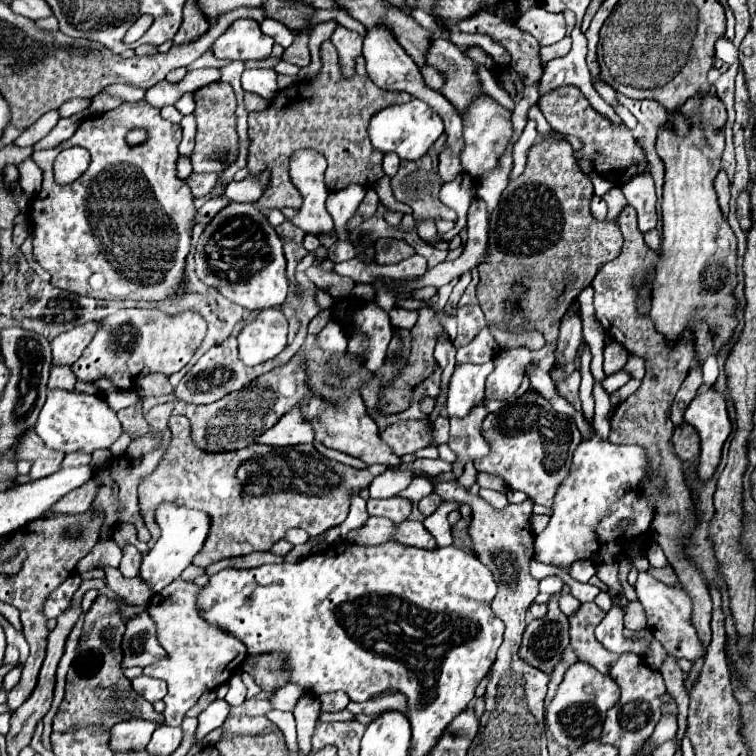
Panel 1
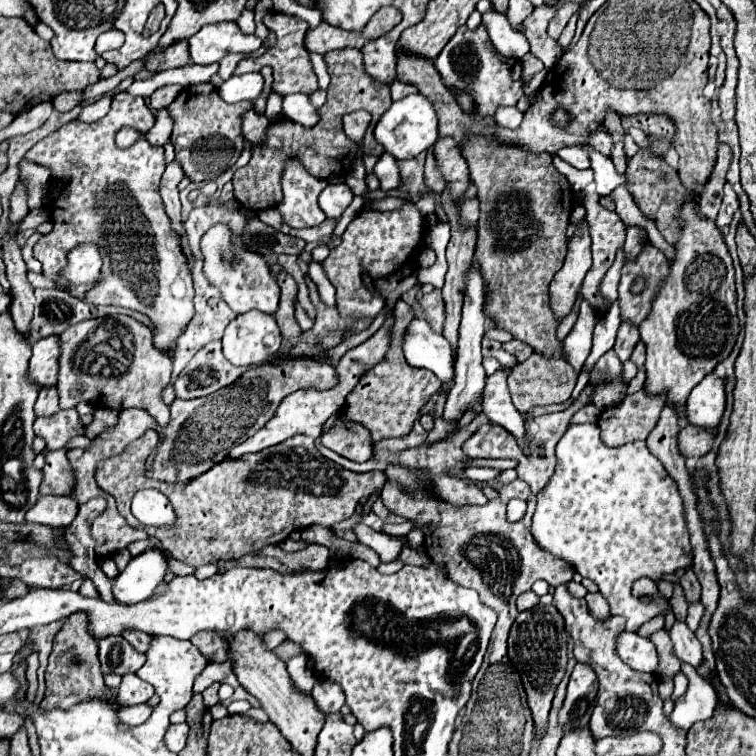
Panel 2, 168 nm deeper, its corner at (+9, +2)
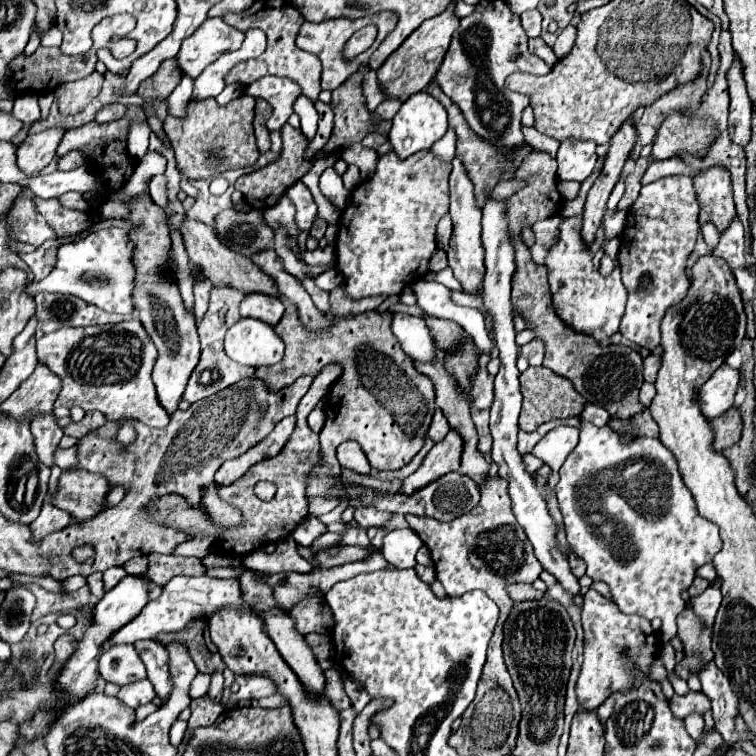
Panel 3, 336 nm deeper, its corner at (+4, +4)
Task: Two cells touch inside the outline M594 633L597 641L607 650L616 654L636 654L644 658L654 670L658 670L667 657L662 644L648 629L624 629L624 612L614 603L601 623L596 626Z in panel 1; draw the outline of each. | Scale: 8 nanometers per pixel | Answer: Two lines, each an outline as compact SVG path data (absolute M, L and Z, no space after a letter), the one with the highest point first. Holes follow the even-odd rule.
M614 603L594 633L597 641L613 653L632 653L641 658L649 654L650 646L645 638L624 635L624 612Z
M624 629L624 635L626 637L645 638L649 642L650 651L647 656L644 656L644 659L650 665L651 669L658 670L660 668L664 658L667 657L667 653L663 649L662 644L653 637L653 633L650 633L648 629L642 629L640 631Z

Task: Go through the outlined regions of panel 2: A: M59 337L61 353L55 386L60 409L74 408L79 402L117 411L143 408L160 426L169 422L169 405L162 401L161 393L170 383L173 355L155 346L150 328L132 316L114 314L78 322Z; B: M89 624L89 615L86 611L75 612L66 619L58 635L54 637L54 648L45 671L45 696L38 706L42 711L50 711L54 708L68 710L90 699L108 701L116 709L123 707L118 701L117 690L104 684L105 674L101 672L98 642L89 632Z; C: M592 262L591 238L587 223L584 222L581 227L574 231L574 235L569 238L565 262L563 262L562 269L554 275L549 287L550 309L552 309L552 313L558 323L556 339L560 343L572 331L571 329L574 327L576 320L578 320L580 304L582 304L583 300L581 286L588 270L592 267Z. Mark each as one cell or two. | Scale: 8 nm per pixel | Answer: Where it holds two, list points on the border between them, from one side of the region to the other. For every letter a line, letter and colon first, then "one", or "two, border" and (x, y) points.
A: one
B: one
C: two, border (580, 287), (577, 290), (576, 299), (571, 310), (558, 323)

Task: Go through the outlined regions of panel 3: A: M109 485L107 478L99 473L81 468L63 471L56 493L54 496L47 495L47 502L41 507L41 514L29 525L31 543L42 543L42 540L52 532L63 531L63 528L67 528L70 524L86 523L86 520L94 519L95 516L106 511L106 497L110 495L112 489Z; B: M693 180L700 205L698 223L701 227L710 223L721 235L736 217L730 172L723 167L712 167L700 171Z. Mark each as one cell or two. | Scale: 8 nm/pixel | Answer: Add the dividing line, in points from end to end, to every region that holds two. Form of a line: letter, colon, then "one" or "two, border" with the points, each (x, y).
A: two, border (47, 501), (64, 510), (71, 518), (72, 523)
B: one

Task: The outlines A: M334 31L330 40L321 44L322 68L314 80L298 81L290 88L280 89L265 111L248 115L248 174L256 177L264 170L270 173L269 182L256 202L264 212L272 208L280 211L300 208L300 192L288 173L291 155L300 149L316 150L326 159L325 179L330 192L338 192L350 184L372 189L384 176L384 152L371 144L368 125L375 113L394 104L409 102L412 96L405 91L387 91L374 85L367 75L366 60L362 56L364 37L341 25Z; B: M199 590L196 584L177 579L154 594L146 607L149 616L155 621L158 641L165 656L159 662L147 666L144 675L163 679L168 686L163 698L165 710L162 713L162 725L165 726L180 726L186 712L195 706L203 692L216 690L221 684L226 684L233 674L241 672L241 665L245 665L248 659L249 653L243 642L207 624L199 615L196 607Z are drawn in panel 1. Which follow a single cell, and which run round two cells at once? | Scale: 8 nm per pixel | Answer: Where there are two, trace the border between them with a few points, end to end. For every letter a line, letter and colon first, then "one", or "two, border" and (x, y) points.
A: two, border (330, 39), (337, 53), (339, 67), (347, 76), (353, 73), (354, 62), (361, 55)
B: one

